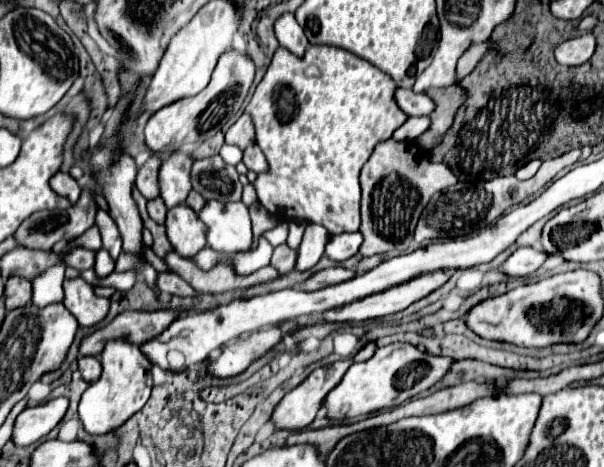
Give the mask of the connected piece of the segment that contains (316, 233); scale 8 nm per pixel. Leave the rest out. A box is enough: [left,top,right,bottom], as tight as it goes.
[295,223,329,271]

